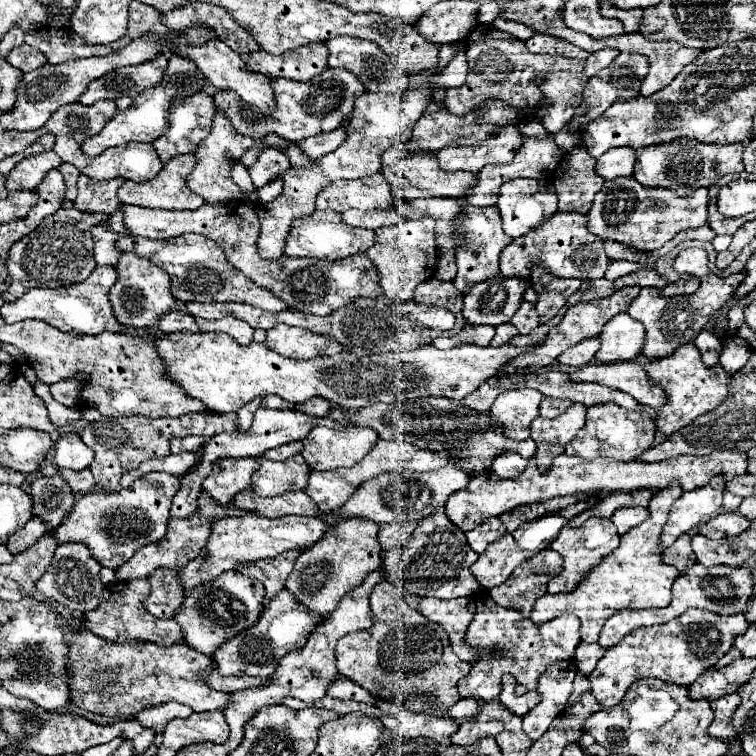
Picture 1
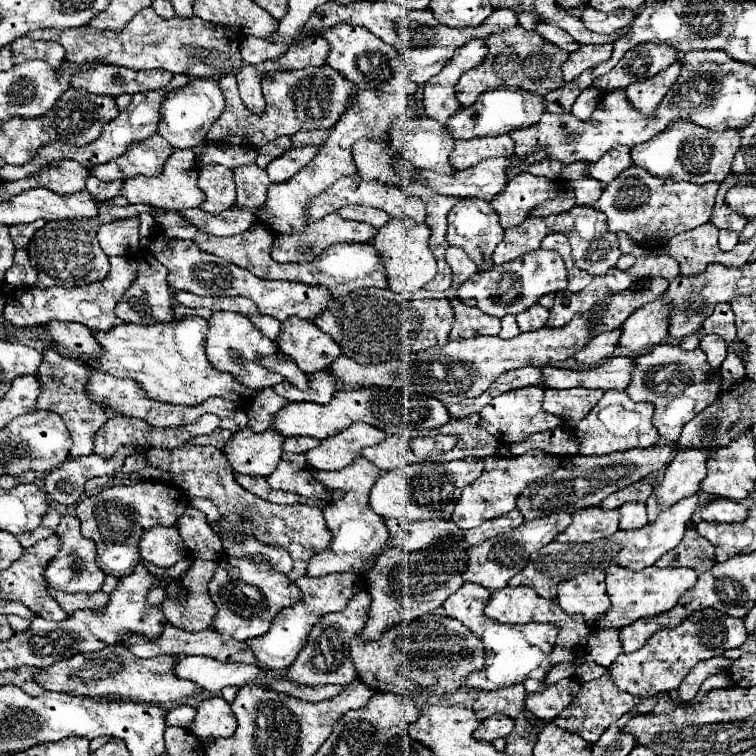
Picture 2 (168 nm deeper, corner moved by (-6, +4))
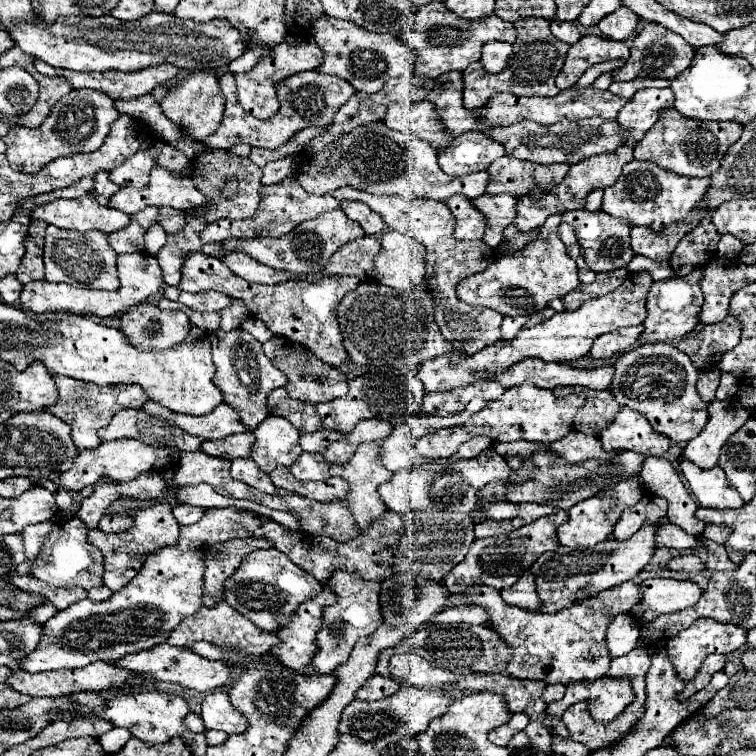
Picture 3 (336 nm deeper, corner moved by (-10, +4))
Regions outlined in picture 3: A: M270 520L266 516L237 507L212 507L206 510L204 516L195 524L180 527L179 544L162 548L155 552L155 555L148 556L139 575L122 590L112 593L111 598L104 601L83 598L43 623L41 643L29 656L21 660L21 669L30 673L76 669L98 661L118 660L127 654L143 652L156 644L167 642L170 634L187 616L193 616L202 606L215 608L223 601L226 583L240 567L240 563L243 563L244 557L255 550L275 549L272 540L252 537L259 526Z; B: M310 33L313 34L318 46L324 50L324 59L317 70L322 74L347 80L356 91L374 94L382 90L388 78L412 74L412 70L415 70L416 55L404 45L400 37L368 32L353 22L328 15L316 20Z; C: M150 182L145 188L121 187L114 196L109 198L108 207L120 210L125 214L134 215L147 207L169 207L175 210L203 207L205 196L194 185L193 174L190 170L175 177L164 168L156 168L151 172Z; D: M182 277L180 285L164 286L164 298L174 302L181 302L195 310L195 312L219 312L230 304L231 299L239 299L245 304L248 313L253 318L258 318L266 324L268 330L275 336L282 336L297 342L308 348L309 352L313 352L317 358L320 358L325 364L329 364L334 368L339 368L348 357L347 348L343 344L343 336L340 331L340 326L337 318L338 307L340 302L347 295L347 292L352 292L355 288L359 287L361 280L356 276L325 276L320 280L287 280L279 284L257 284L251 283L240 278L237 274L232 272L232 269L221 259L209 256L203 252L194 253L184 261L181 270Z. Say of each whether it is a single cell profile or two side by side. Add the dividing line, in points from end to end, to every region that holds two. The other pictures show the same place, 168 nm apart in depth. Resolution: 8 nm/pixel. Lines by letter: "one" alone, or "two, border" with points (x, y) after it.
A: two, border (251, 537), (233, 538), (216, 542), (207, 550), (200, 597), (202, 605)
B: one
C: one
D: two, border (176, 287), (196, 292), (213, 289), (231, 298)

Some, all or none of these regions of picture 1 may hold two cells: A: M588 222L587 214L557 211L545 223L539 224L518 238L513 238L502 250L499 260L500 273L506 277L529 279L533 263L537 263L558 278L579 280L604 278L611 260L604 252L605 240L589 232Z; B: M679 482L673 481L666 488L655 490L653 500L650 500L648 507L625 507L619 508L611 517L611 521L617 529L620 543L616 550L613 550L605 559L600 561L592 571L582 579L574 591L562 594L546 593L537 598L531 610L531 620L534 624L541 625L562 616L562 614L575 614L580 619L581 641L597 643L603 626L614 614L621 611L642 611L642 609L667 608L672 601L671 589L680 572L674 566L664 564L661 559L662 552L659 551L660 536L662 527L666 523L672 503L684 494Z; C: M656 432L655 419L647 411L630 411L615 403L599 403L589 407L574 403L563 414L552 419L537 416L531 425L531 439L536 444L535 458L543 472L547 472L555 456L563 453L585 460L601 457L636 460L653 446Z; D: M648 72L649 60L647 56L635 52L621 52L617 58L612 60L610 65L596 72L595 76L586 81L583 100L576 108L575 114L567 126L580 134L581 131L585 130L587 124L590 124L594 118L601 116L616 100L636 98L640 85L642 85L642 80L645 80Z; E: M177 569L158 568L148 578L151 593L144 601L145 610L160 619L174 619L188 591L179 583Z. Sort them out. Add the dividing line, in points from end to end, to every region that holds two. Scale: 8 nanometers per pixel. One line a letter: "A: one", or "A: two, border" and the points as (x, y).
A: one
B: two, border (647, 507), (649, 511), (647, 517), (621, 536)
C: two, border (587, 407), (584, 423), (565, 445), (565, 452)
D: one
E: one

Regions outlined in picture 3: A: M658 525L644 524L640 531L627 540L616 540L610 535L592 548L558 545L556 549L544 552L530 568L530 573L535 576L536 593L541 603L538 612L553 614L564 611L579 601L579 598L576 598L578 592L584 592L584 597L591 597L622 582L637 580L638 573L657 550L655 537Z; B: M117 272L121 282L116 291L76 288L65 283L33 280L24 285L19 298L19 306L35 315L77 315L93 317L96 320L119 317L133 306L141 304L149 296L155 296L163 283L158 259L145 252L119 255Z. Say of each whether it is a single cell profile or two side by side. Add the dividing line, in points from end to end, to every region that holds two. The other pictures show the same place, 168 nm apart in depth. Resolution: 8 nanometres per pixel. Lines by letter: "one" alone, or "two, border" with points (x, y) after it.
A: one
B: one

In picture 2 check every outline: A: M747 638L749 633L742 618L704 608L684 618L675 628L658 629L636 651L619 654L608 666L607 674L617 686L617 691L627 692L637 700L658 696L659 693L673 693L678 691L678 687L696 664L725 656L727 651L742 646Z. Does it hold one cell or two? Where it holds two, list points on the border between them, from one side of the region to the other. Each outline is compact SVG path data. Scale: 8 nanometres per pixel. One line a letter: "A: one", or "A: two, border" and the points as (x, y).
A: one

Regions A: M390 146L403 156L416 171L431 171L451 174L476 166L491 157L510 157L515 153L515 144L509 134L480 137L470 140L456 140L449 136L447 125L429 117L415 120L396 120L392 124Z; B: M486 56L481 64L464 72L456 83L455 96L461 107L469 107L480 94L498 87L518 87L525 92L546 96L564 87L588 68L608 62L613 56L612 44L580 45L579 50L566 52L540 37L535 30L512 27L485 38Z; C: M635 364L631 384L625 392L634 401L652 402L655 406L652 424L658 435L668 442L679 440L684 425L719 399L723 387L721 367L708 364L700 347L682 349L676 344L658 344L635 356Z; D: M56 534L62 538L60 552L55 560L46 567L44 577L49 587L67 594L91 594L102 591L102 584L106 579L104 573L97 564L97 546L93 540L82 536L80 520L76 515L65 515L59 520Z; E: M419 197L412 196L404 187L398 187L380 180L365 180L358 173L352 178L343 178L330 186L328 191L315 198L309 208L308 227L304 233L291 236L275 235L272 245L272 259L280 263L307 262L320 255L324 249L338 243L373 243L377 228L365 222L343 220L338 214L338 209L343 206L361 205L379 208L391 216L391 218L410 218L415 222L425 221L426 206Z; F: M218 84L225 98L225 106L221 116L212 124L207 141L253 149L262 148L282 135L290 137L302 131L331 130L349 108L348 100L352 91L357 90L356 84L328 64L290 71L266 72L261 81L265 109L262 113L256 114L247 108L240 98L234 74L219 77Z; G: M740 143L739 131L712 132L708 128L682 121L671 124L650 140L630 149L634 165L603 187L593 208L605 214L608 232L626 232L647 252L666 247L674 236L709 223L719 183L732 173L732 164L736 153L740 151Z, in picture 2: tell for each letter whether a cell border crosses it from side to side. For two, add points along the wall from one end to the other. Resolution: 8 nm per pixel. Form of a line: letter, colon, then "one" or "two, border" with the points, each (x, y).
A: two, border (455, 141), (448, 156), (448, 161), (456, 170)
B: two, border (569, 53), (560, 69), (564, 83)
C: one
D: one
E: two, border (337, 211), (331, 211), (318, 219), (310, 221)
F: one
G: two, border (634, 165), (663, 179), (685, 180), (698, 184), (712, 181), (718, 183)

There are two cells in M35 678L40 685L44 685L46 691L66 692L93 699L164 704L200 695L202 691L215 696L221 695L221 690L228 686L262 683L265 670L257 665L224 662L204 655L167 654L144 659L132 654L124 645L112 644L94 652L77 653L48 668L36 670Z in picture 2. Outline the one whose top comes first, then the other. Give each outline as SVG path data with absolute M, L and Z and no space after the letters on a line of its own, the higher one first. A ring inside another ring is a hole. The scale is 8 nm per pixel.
M112 644L94 652L77 653L48 668L36 670L35 678L46 691L66 692L93 699L164 704L202 694L203 688L196 682L181 680L175 675L174 668L181 658L185 658L185 655L167 654L144 659L132 654L124 645Z
M204 655L181 658L174 672L181 680L196 682L210 696L221 695L221 690L228 686L243 687L265 680L265 670L257 665L224 662Z

